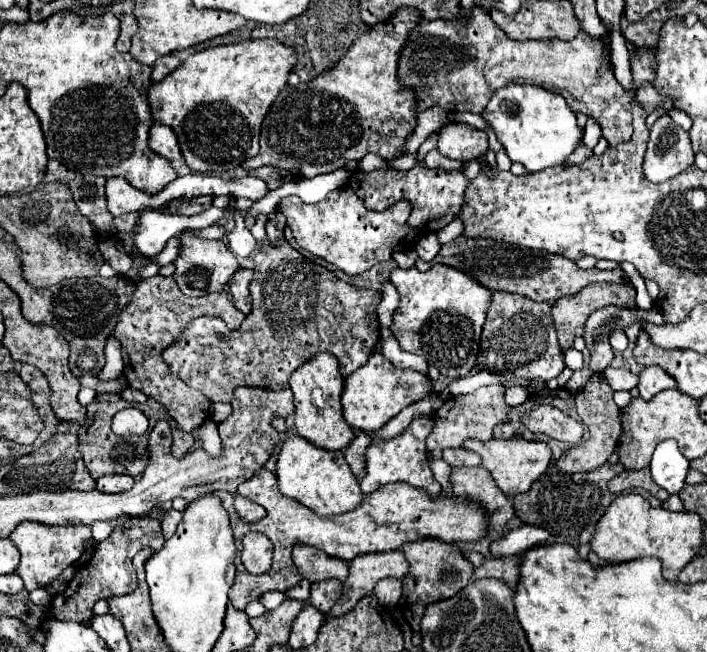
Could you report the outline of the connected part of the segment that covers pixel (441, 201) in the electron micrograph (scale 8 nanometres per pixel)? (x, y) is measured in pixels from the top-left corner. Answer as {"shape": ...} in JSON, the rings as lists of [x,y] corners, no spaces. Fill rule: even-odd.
{"shape":[[[415,165],[411,171],[395,171],[395,169],[379,169],[373,173],[355,171],[349,179],[349,185],[359,195],[359,199],[365,203],[365,207],[371,211],[385,211],[393,203],[407,199],[413,205],[409,225],[437,231],[459,217],[469,179],[465,179],[461,171],[429,169],[425,165]]]}

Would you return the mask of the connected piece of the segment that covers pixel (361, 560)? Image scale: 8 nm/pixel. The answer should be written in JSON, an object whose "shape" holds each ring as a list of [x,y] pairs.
{"shape":[[[401,551],[395,553],[371,553],[371,557],[355,557],[349,563],[349,577],[343,581],[343,595],[325,617],[341,617],[355,607],[355,603],[371,595],[377,581],[385,577],[401,579],[407,575],[407,561]]]}

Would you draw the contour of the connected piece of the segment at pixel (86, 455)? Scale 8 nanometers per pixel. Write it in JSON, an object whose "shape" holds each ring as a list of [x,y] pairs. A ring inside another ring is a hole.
{"shape":[[[99,393],[95,397],[95,401],[91,405],[87,405],[87,421],[85,425],[79,429],[79,451],[83,455],[83,463],[89,469],[93,479],[99,479],[103,475],[109,473],[125,473],[125,475],[141,475],[145,471],[145,461],[149,461],[149,435],[139,435],[139,437],[119,437],[115,433],[111,433],[111,419],[117,411],[127,409],[127,407],[135,407],[139,411],[143,411],[149,417],[149,429],[153,429],[153,425],[157,421],[167,421],[167,411],[157,403],[157,401],[147,401],[147,403],[129,403],[125,399],[121,399],[117,393]]]}

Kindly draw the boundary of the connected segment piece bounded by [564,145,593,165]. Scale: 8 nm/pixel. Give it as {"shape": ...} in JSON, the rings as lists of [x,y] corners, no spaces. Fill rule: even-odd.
{"shape":[[[579,146],[566,160],[564,165],[578,165],[592,155],[592,150],[583,146]]]}

